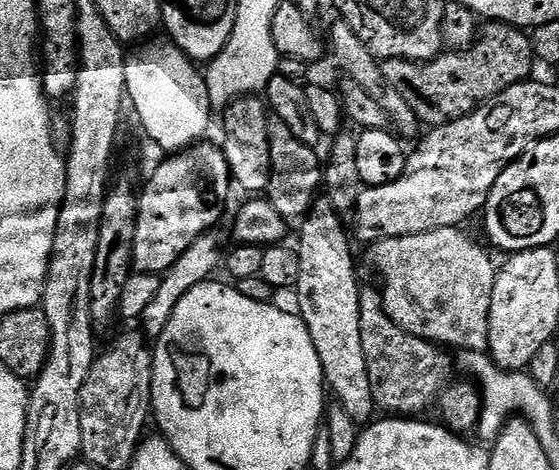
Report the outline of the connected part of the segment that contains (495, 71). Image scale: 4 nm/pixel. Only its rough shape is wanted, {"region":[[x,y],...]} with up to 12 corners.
{"region":[[490,21],[462,53],[382,61],[426,127],[531,76],[530,38]]}

